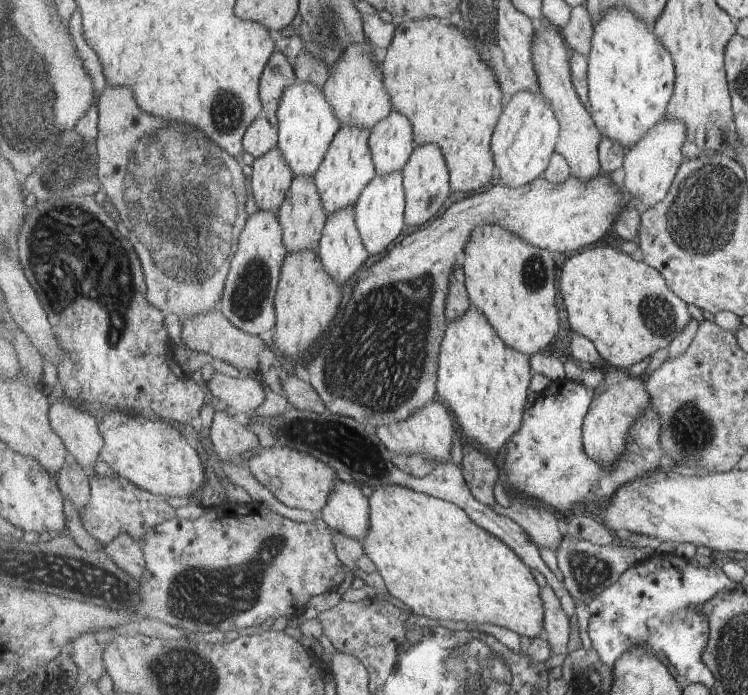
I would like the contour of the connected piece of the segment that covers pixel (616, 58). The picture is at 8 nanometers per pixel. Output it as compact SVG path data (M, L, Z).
M613 7L594 24L591 54L588 56L590 110L603 134L619 141L626 150L634 147L663 117L676 85L676 66L671 51L663 44L652 26L630 8Z

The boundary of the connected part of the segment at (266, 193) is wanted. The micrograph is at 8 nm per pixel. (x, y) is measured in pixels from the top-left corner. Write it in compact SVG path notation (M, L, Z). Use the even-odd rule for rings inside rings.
M277 146L254 159L252 192L259 209L279 212L294 182L294 170Z

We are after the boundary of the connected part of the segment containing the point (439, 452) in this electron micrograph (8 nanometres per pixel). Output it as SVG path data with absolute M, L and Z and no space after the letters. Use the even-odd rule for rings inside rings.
M435 398L425 406L417 409L410 417L388 425L375 428L383 444L393 452L393 455L424 454L438 461L438 464L449 459L453 438L455 438L455 424L447 410L447 404Z

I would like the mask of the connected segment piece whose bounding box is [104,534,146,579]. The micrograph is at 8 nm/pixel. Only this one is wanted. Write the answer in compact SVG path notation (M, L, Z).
M119 535L113 543L104 548L119 568L136 575L138 579L143 576L146 569L145 558L141 557L141 546L133 537Z

